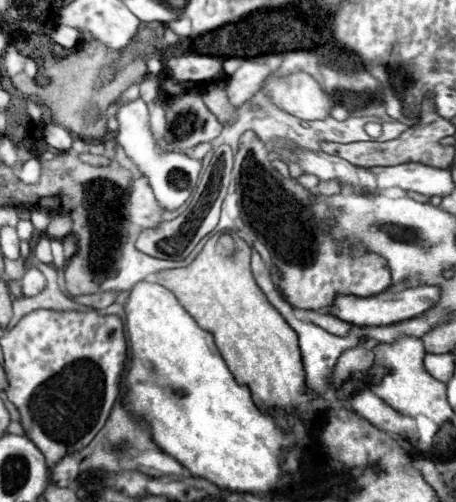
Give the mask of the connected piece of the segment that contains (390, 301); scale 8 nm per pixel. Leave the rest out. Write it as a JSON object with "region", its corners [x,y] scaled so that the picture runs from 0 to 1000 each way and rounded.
{"region":[[[890,564],[882,572],[860,572],[816,592],[763,592],[759,584],[741,584],[728,600],[728,612],[719,612],[719,620],[759,643],[772,643],[785,651],[825,651],[825,647],[864,647],[864,643],[917,631],[930,620],[939,620],[947,608],[956,608],[956,600],[965,600],[965,576],[956,576],[956,568]]]}

